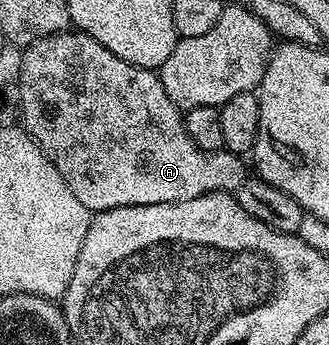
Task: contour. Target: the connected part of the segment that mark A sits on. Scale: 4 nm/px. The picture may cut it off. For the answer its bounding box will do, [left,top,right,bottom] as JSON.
[18,28,248,212]

